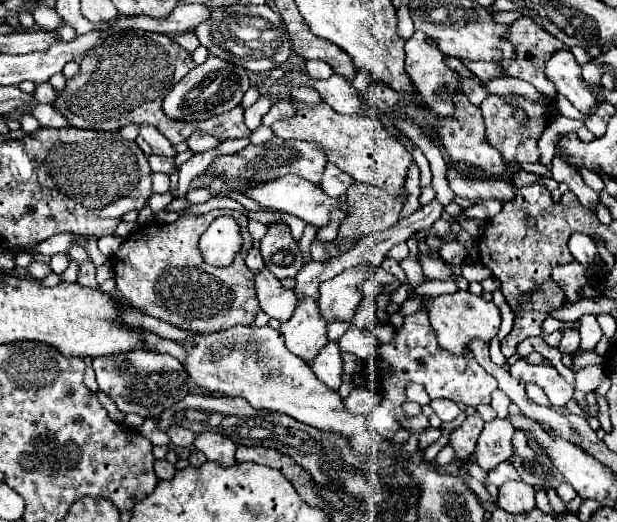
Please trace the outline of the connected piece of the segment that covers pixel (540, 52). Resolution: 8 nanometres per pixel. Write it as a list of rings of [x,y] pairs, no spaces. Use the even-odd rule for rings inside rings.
[[[520,17],[510,25],[508,39],[516,45],[516,59],[502,61],[500,65],[508,71],[510,77],[524,79],[546,97],[556,99],[554,85],[544,77],[544,63],[554,51],[562,49],[564,43],[560,43],[560,39],[552,39],[548,31],[540,29],[528,17]]]

